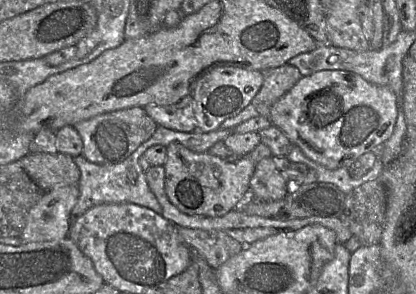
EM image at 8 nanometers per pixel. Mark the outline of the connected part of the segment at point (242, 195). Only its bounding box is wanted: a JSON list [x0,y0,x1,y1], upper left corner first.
[165,142,273,217]

